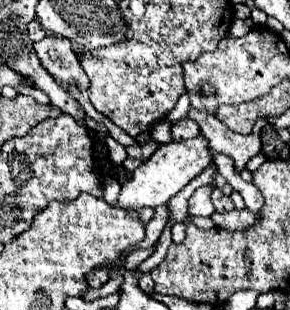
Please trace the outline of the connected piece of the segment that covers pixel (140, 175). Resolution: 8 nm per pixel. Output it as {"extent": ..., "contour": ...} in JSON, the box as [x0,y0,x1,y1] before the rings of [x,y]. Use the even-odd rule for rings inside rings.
{"extent":[113,137,211,209],"contour":[[[195,137],[193,141],[181,141],[181,143],[167,143],[161,145],[139,169],[133,171],[133,177],[123,183],[121,193],[113,207],[119,209],[141,209],[141,207],[159,207],[165,205],[171,197],[175,197],[191,179],[195,179],[205,167],[209,167],[211,161],[211,149],[205,145],[205,137]]]}

